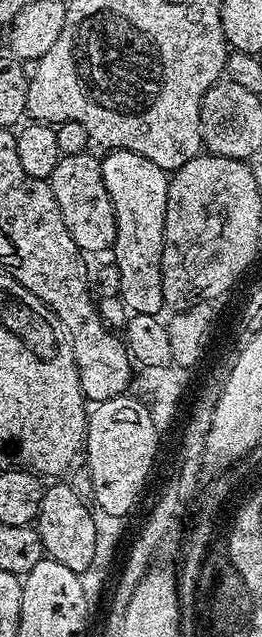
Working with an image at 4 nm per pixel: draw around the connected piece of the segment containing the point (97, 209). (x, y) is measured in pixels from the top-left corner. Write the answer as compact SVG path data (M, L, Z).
M92 151L63 155L54 167L50 178L52 194L58 203L58 211L70 231L70 239L85 255L111 250L116 243L116 216L106 183L102 179L101 158Z

